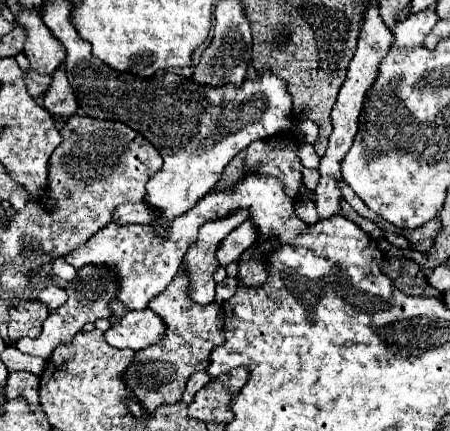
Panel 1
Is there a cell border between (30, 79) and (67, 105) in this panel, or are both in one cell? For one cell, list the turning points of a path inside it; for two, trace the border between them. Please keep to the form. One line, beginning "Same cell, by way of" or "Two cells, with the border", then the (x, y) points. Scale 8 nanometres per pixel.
Two cells, with the border (41, 102), (43, 96), (47, 93), (47, 90), (51, 87), (52, 75)

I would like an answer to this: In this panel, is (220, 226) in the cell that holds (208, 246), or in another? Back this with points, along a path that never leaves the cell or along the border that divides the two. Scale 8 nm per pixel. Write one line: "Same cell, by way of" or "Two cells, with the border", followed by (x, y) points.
Same cell, by way of (215, 236)

